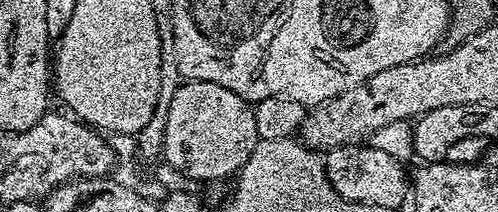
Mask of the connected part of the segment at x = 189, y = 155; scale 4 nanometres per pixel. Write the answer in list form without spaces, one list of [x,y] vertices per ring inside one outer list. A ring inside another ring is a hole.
[[[185,81],[177,87],[169,106],[162,150],[178,173],[200,182],[235,175],[254,152],[257,141],[256,111],[242,96],[209,82]]]

